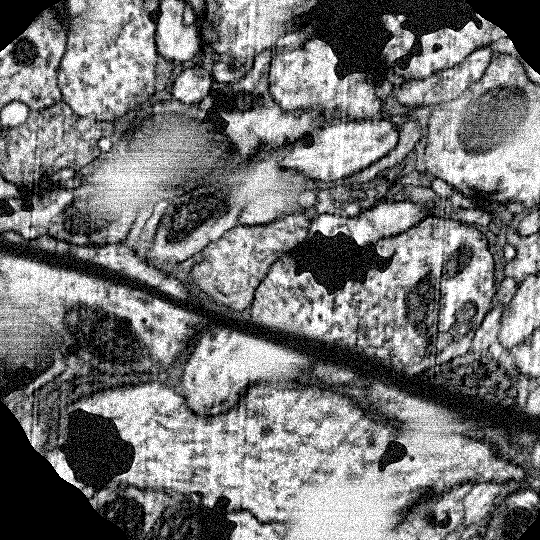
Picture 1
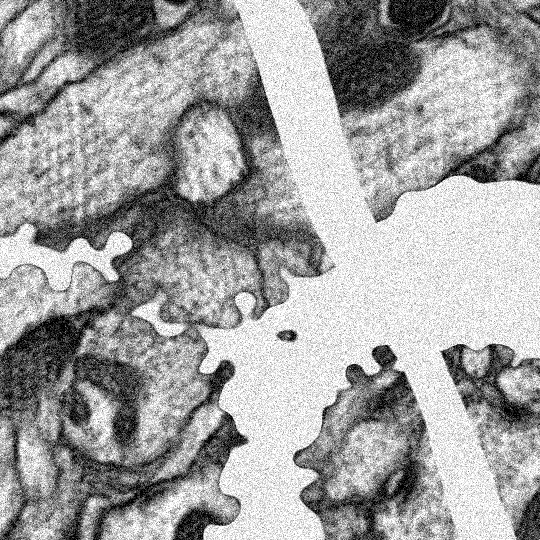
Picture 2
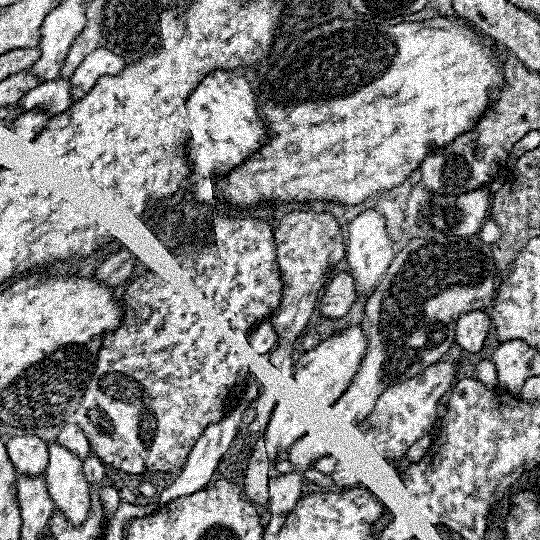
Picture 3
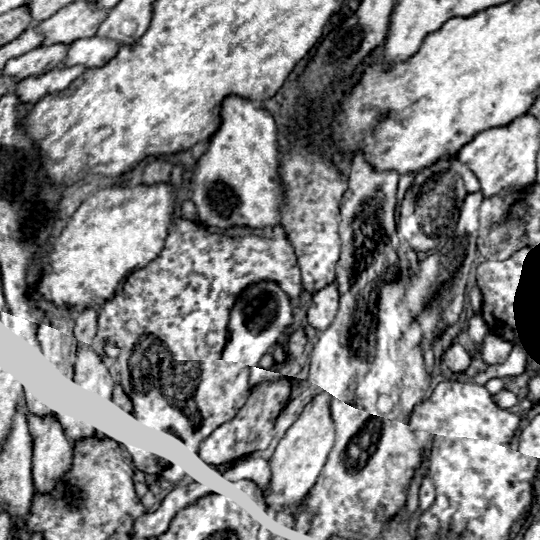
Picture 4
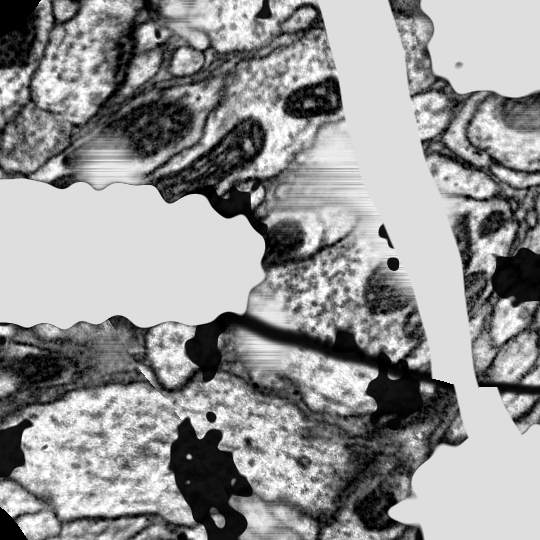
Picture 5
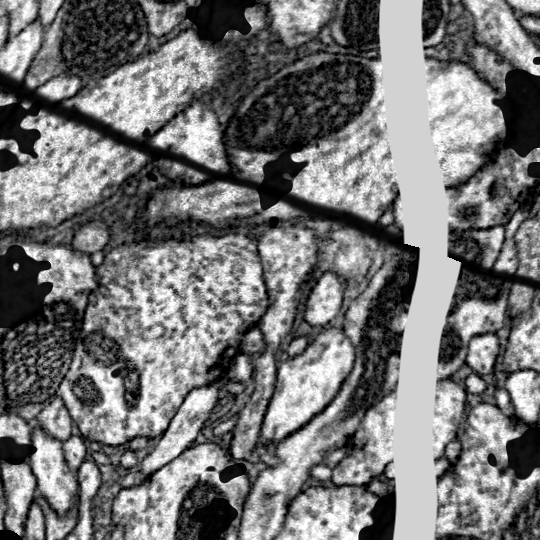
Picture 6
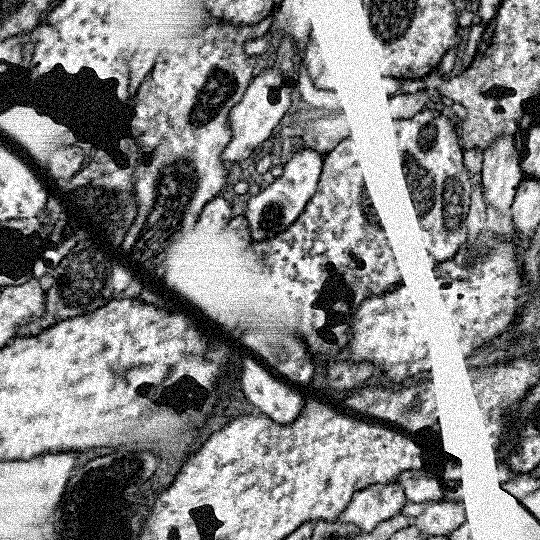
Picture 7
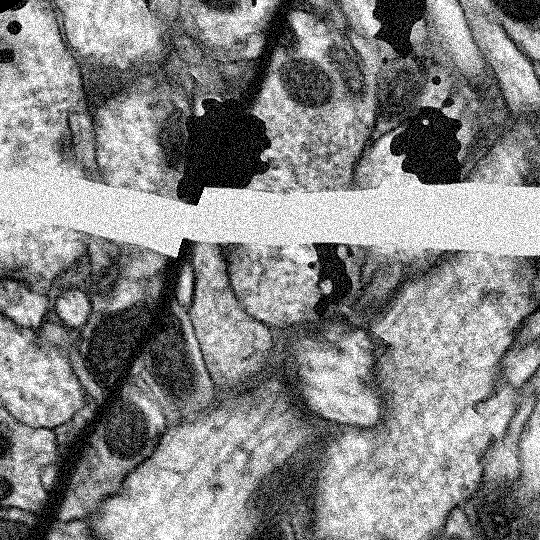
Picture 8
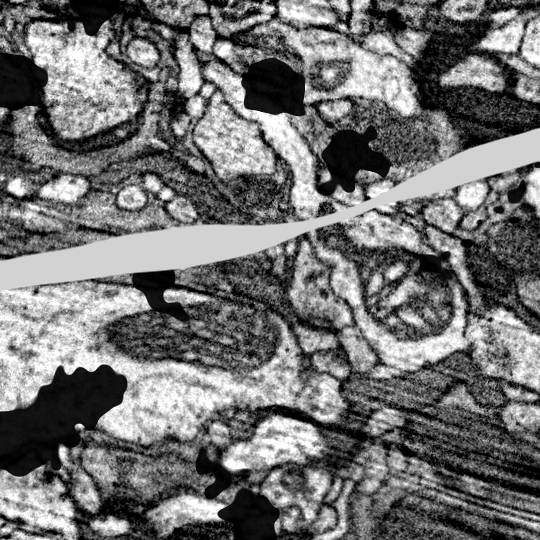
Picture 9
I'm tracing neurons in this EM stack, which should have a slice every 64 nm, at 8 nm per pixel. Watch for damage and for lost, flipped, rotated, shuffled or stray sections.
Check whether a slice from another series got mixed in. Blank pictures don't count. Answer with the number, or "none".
9

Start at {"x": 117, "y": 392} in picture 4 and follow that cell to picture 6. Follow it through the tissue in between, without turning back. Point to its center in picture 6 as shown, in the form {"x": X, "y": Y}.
{"x": 75, "y": 451}

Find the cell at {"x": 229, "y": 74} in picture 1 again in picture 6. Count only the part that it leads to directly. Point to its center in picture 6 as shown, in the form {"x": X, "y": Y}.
{"x": 386, "y": 433}

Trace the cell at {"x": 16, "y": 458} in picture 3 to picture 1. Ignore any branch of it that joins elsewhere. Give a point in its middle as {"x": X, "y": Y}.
{"x": 538, "y": 353}

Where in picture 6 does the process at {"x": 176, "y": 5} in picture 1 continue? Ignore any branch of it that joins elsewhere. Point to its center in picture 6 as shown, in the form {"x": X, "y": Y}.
{"x": 527, "y": 390}

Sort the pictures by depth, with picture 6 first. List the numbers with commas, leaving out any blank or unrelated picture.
6, 3, 2, 1, 8, 7, 5, 4

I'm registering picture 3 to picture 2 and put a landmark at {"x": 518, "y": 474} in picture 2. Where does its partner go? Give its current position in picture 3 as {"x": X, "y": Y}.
{"x": 496, "y": 464}

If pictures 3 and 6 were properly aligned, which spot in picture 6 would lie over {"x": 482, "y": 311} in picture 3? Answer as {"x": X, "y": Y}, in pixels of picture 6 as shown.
{"x": 493, "y": 335}

